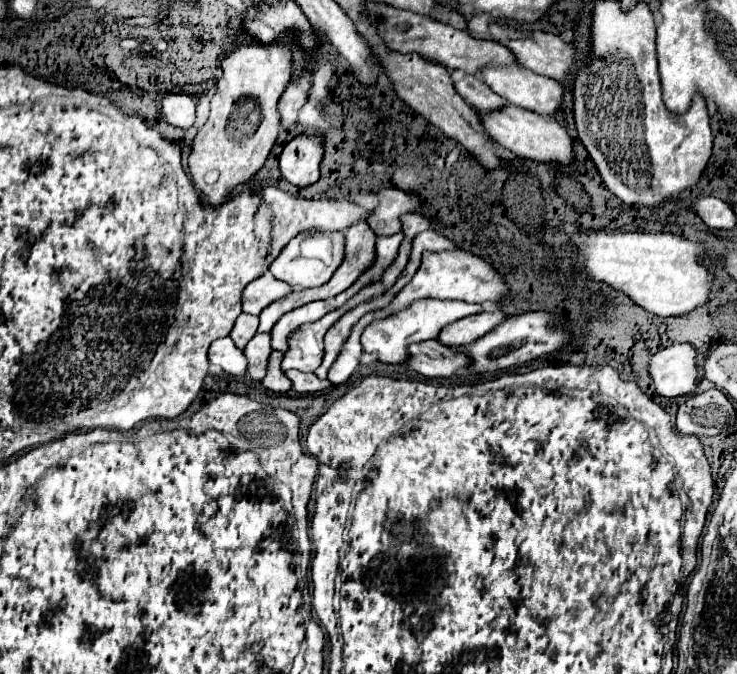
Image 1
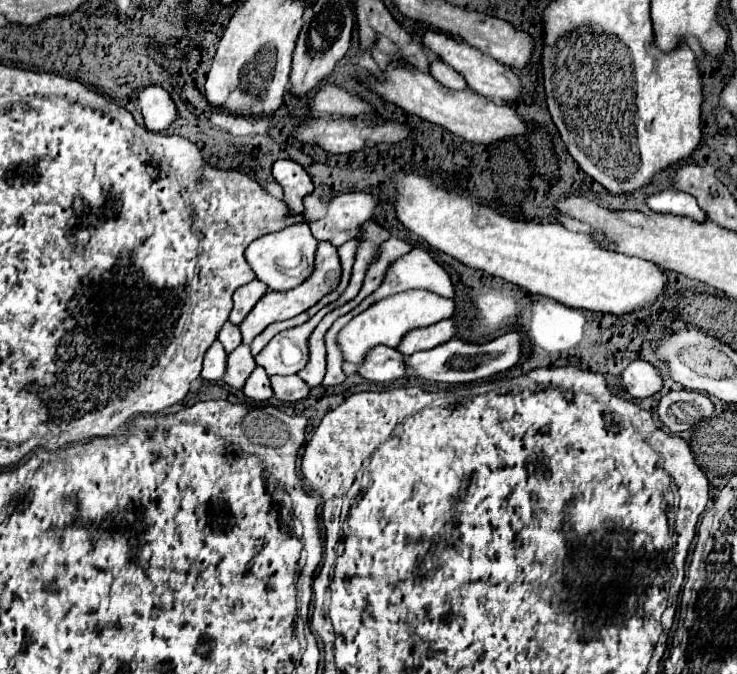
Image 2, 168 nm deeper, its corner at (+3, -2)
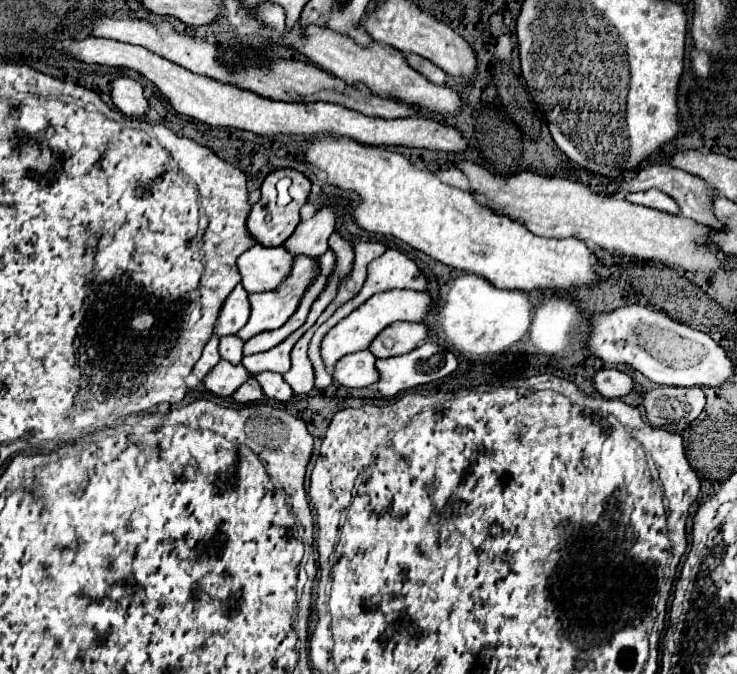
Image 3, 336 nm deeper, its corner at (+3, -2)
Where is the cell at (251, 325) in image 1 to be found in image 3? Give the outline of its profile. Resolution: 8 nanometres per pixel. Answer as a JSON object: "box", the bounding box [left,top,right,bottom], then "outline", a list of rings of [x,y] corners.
{"box":[220,335,242,365],"outline":[[[228,335],[228,337],[222,337],[220,339],[220,357],[230,361],[232,365],[238,365],[240,359],[242,359],[242,339],[238,339],[236,335]]]}

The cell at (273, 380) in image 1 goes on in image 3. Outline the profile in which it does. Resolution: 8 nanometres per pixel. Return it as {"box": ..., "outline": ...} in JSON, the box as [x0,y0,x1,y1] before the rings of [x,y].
{"box":[234,379,262,403],"outline":[[[248,379],[244,385],[240,385],[240,389],[234,393],[234,399],[238,403],[252,403],[262,399],[262,389],[258,387],[258,383],[254,383],[254,379]]]}

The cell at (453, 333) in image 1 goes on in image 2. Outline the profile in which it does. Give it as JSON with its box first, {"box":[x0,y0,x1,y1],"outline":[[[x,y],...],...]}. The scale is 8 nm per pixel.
{"box":[398,319,458,355],"outline":[[[444,319],[420,331],[410,331],[410,335],[406,335],[406,339],[402,339],[402,343],[398,345],[398,351],[402,351],[404,355],[412,355],[416,351],[428,351],[456,337],[456,331],[458,331],[456,321]]]}

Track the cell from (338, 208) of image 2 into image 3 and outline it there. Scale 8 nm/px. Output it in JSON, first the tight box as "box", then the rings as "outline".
{"box":[284,207,336,257],"outline":[[[330,207],[320,209],[312,219],[302,221],[294,235],[284,243],[286,249],[292,255],[306,255],[306,257],[318,257],[328,249],[328,237],[334,231],[336,215]]]}

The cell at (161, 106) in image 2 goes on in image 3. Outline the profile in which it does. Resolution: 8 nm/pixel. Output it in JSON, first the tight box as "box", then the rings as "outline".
{"box":[110,77,148,117],"outline":[[[118,77],[110,83],[112,103],[130,117],[142,117],[148,111],[148,101],[144,97],[144,89],[138,81],[130,77]]]}

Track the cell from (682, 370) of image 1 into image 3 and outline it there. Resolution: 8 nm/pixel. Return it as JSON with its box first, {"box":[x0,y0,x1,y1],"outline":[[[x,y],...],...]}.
{"box":[592,369,634,399],"outline":[[[604,369],[604,371],[598,371],[594,377],[592,377],[592,383],[594,383],[594,389],[596,393],[600,393],[602,397],[606,399],[618,399],[618,397],[624,397],[628,391],[632,391],[634,387],[634,381],[628,373],[622,373],[618,369]]]}

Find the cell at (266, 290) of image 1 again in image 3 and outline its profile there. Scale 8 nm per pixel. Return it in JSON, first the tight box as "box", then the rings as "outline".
{"box":[214,283,250,337],"outline":[[[238,283],[234,287],[234,291],[226,297],[220,313],[218,313],[218,321],[214,327],[214,335],[218,337],[226,337],[226,335],[236,335],[240,331],[240,327],[244,327],[248,315],[250,315],[250,307],[248,307],[248,293],[246,289]]]}

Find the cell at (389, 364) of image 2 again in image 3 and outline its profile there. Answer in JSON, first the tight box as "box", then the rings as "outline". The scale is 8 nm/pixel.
{"box":[332,349,378,387],"outline":[[[368,349],[354,355],[346,355],[334,365],[332,377],[344,387],[368,387],[378,381],[378,371],[374,367],[376,359]]]}

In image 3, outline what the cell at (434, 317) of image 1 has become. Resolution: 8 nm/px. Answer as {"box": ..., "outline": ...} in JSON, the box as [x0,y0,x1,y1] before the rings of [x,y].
{"box":[320,291,430,371],"outline":[[[384,291],[378,295],[372,295],[366,303],[362,303],[362,307],[354,309],[348,317],[344,317],[340,323],[336,323],[322,339],[320,343],[320,357],[326,365],[326,369],[330,371],[334,367],[334,363],[338,359],[342,359],[344,355],[368,349],[370,339],[374,339],[374,335],[378,335],[382,329],[386,329],[390,323],[396,321],[422,321],[428,313],[430,313],[430,295],[428,293],[420,293],[420,291]]]}

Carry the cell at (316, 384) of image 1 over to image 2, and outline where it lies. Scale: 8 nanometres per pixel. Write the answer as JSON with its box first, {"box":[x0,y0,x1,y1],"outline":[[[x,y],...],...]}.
{"box":[270,375,310,401],"outline":[[[274,375],[270,377],[270,381],[272,381],[274,397],[278,397],[280,401],[300,401],[310,393],[308,383],[302,381],[298,375],[290,375],[290,377]]]}

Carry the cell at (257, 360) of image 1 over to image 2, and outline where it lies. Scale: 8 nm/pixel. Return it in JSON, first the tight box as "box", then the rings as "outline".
{"box":[224,345,256,389],"outline":[[[240,345],[238,349],[234,349],[230,355],[228,355],[228,367],[226,367],[226,375],[224,375],[224,381],[230,385],[230,387],[236,387],[236,389],[242,389],[248,375],[252,373],[252,369],[256,367],[256,361],[254,361],[254,355],[250,351],[250,345]]]}

